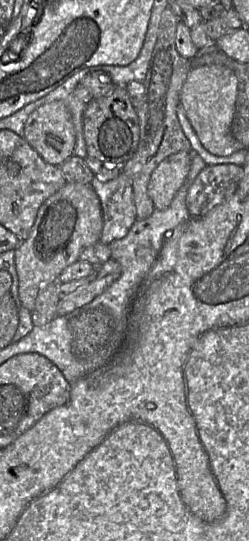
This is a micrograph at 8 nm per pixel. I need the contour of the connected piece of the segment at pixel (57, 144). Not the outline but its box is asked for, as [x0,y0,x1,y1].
[25,101,76,166]

